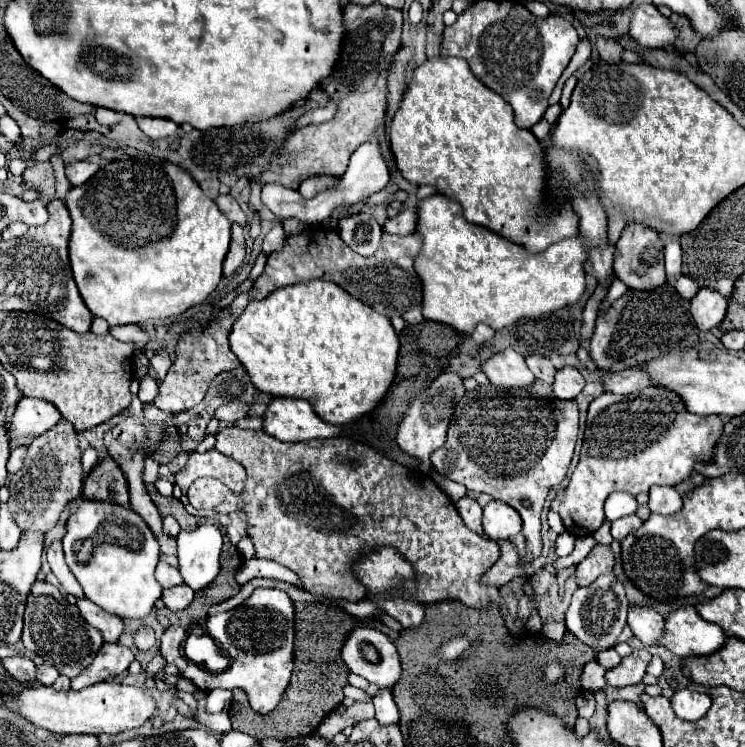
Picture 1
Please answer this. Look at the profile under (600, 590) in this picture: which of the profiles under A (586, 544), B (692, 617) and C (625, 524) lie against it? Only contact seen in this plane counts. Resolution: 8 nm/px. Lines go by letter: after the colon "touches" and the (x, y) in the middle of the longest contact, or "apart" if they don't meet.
A: apart
B: apart
C: apart

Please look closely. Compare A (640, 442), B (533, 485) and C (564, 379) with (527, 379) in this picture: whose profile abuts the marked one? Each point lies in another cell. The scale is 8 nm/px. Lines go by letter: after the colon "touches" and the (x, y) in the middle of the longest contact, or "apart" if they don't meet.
A: apart
B: touches (512, 387)
C: apart

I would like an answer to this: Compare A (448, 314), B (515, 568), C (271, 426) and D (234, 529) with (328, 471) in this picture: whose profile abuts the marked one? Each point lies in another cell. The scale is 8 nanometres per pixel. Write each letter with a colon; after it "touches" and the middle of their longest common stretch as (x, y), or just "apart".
A: apart
B: touches (491, 567)
C: touches (298, 441)
D: touches (238, 512)

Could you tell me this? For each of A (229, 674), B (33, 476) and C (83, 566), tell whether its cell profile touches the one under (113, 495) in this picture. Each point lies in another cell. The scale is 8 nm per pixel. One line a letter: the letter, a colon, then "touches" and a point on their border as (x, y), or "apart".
A: apart
B: touches (81, 485)
C: touches (105, 500)

